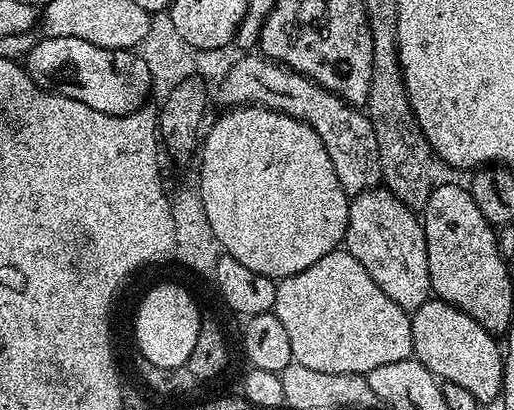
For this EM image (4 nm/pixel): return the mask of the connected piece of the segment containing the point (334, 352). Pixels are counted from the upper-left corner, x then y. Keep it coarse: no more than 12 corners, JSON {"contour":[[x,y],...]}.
{"contour":[[345,248],[281,279],[294,361],[414,358],[410,314]]}

